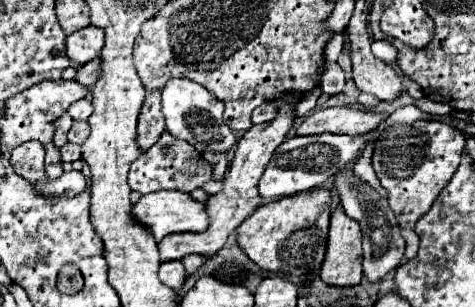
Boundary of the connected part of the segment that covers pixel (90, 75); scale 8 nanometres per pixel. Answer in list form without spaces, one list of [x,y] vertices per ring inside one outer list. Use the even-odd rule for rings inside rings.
[[[99,59],[97,61],[91,61],[89,65],[79,67],[77,69],[77,75],[75,75],[75,81],[91,87],[97,81],[97,77],[99,77]]]

